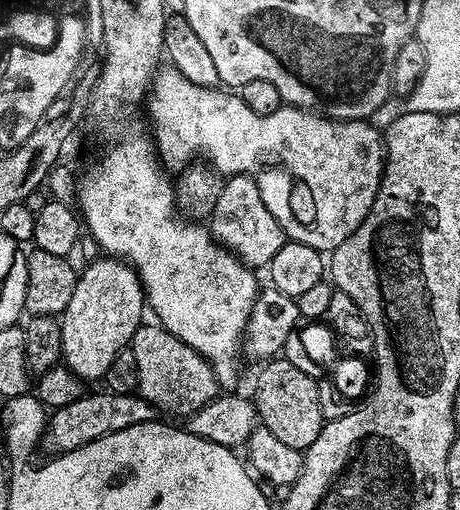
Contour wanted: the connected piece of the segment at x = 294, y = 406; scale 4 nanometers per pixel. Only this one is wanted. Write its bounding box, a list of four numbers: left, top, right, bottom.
[254,358,326,449]

